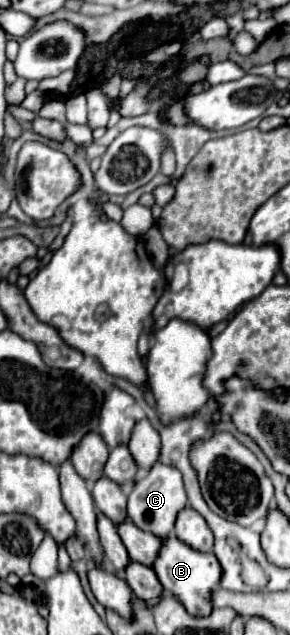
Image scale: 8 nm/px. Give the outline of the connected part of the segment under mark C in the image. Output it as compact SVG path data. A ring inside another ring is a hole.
M156 463L150 473L140 479L132 493L128 495L128 517L132 523L136 523L136 527L140 527L142 531L150 531L158 537L166 537L174 531L174 523L176 523L176 515L186 507L186 491L184 491L184 483L182 483L182 475L176 467L168 467L164 463Z

